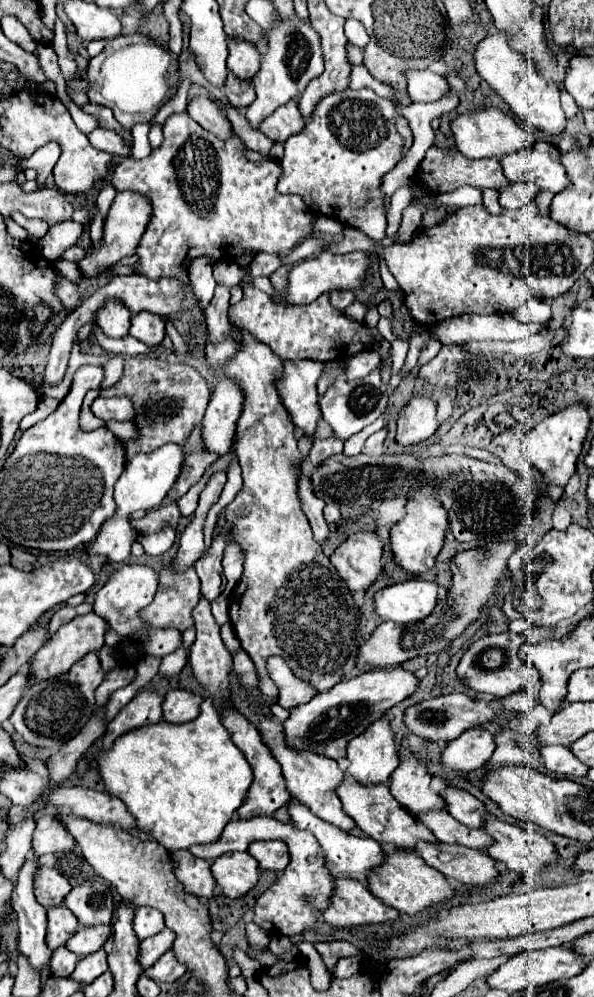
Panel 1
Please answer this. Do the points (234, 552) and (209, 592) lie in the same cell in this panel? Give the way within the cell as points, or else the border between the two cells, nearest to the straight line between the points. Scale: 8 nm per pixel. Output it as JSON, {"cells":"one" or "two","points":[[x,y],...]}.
{"cells":"two","points":[[221,596],[223,594],[224,588],[224,582],[222,579],[222,558],[224,555],[226,544],[229,541],[232,541],[233,539]]}

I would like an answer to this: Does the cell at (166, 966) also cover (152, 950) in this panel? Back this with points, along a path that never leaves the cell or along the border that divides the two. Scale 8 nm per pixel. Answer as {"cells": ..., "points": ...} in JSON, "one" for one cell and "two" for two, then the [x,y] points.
{"cells":"two","points":[[145,971],[148,968],[150,968],[150,966],[153,966],[166,952],[171,951]]}

